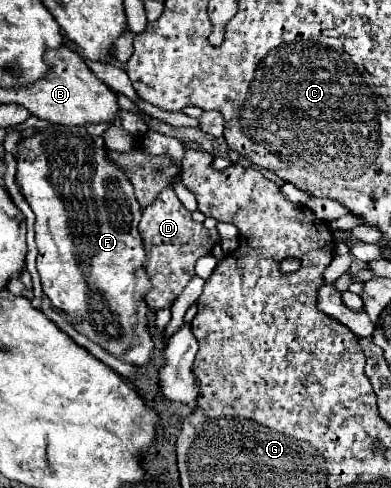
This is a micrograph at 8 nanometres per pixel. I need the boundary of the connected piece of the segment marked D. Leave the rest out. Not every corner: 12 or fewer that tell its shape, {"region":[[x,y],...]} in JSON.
{"region":[[173,190],[139,222],[151,310],[171,306],[195,260],[221,240]]}

